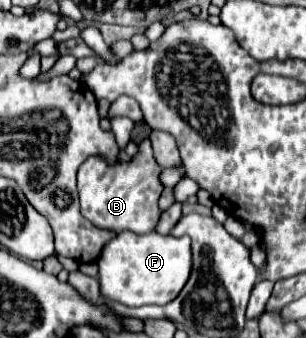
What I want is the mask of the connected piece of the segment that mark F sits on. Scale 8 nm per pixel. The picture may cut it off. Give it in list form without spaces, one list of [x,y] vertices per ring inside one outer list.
[[[122,231],[102,249],[96,263],[100,267],[98,281],[104,299],[118,301],[128,307],[166,305],[176,299],[190,277],[190,239],[160,233],[136,235],[132,231]]]

